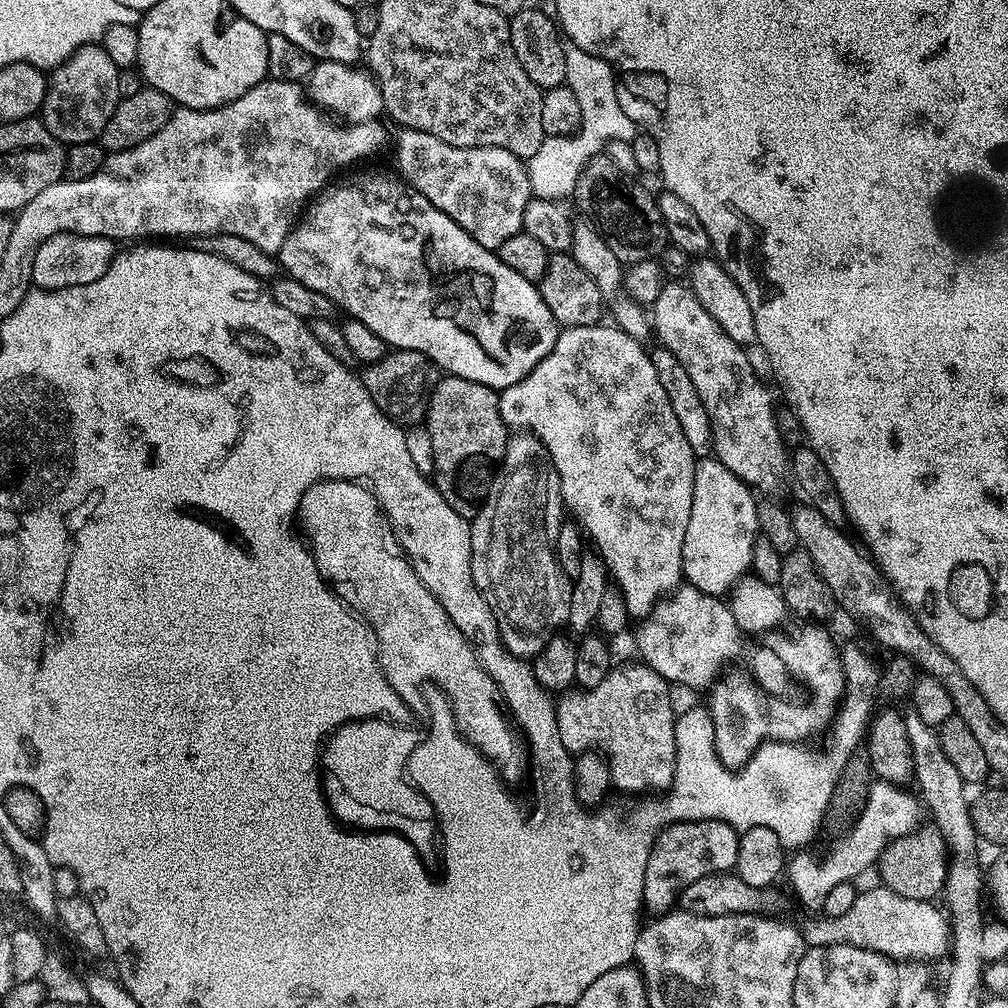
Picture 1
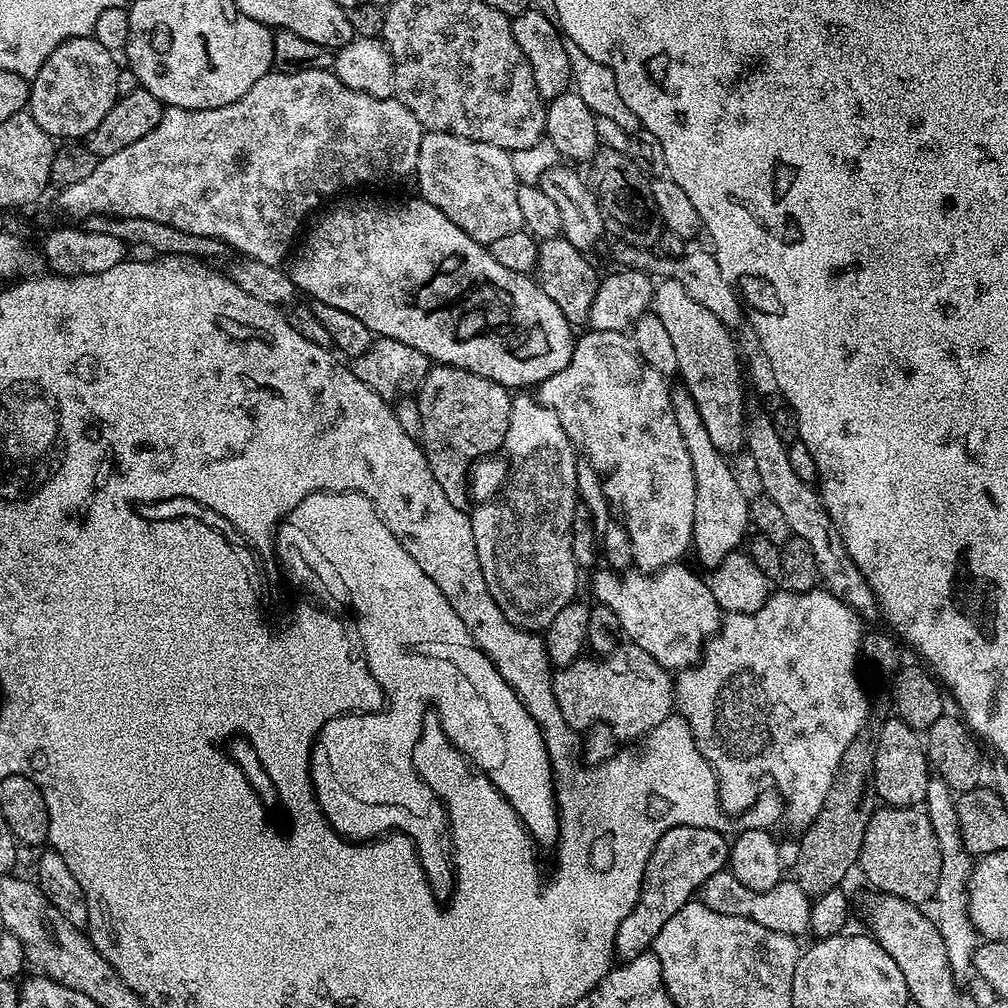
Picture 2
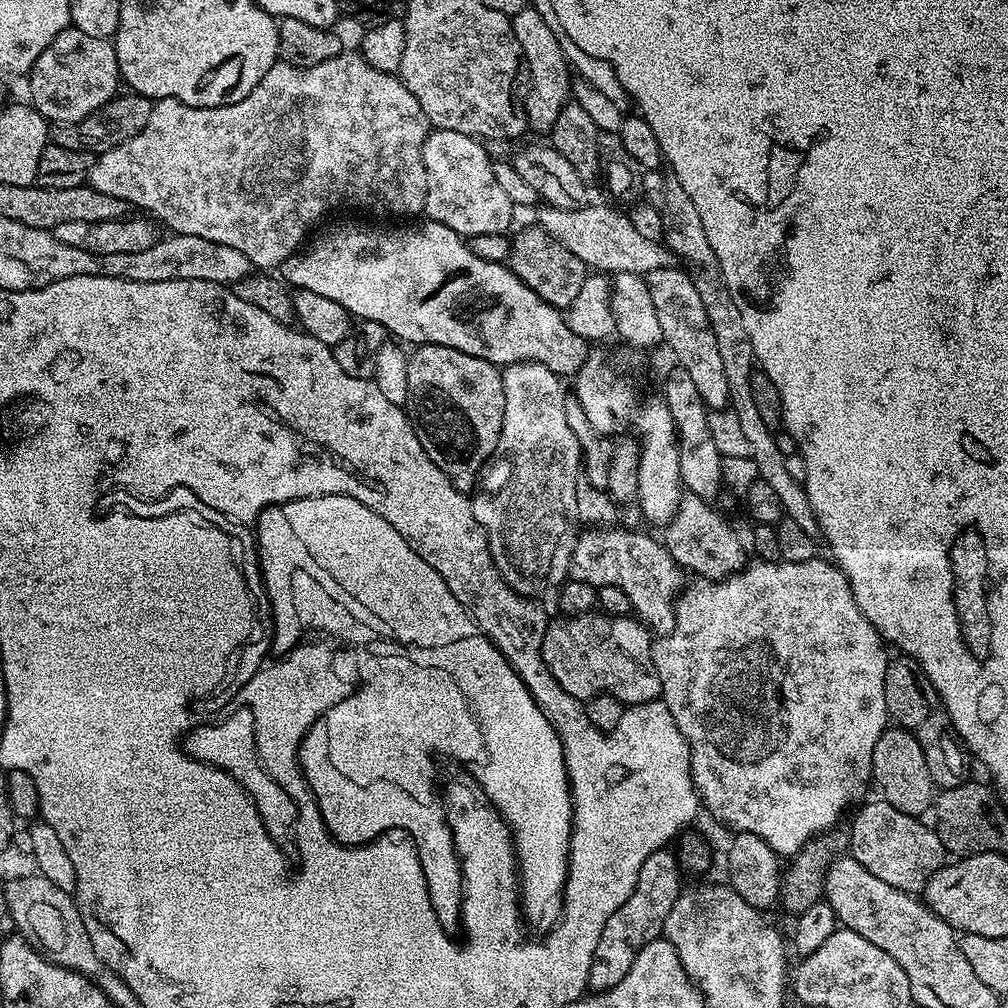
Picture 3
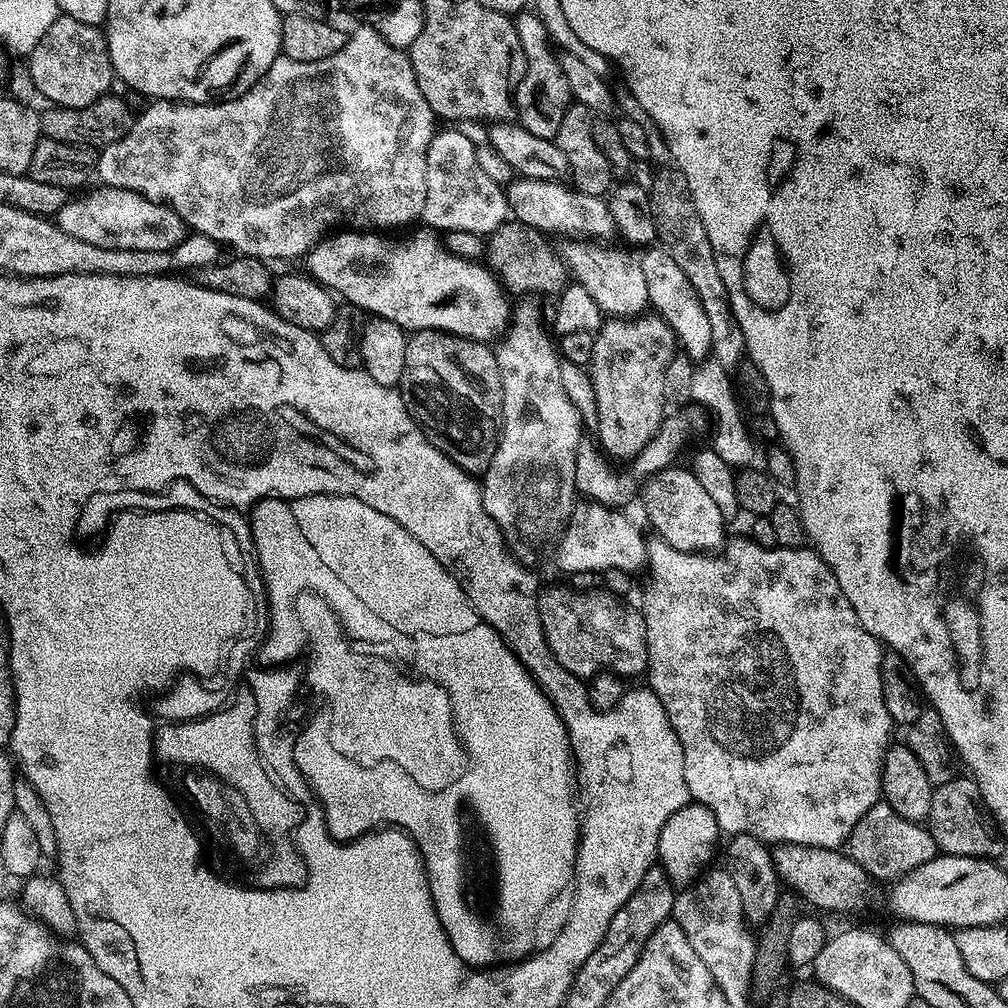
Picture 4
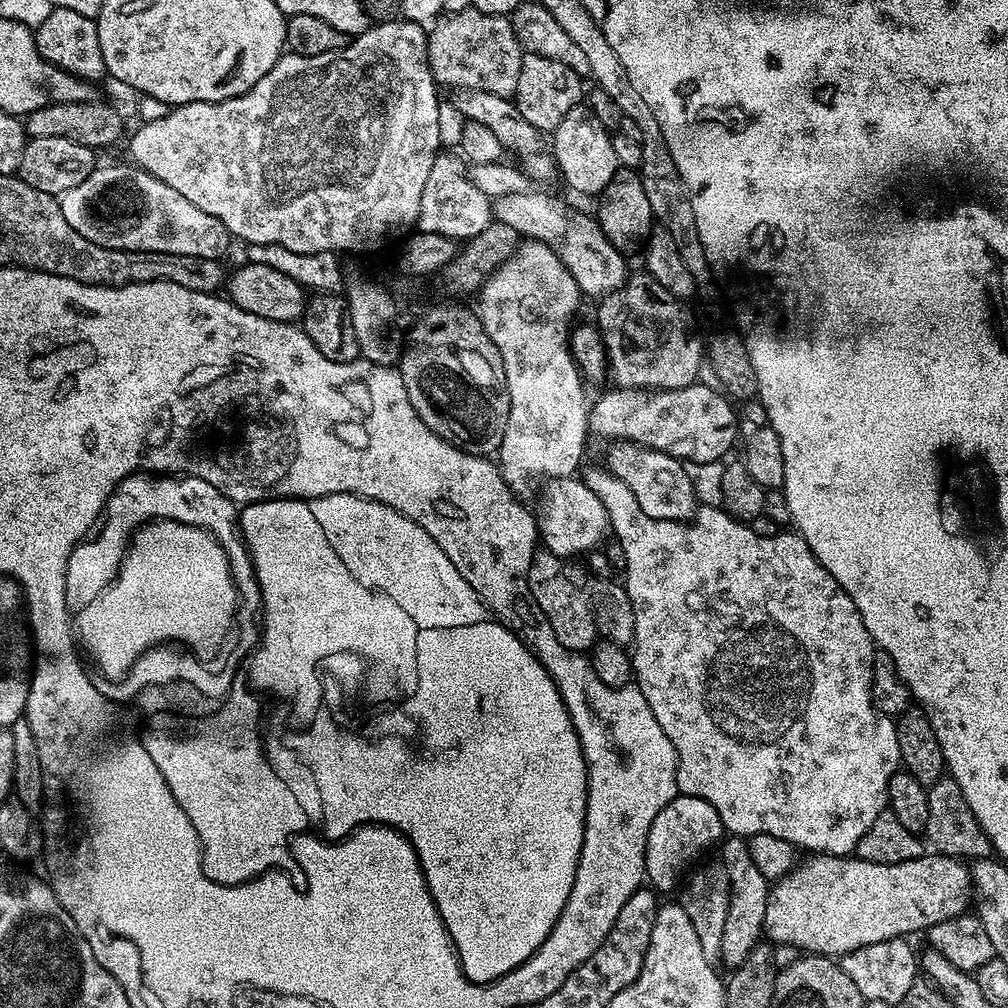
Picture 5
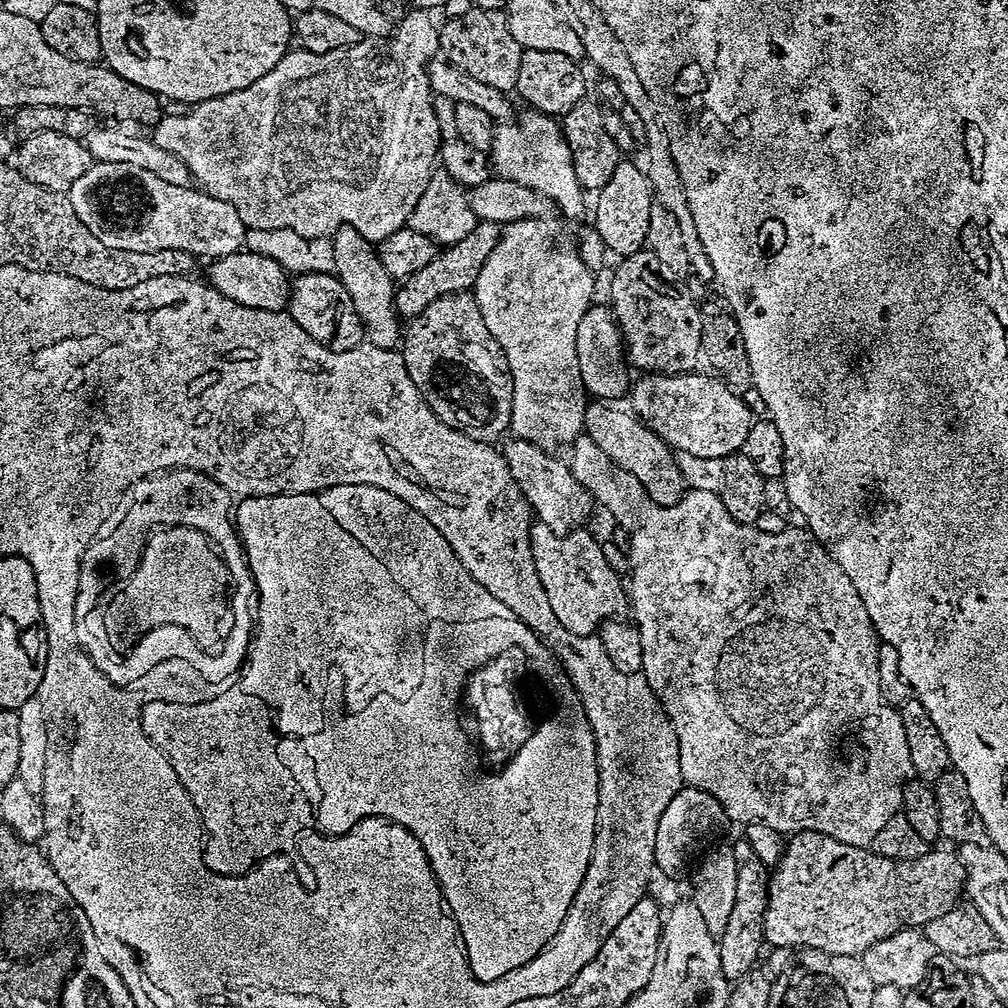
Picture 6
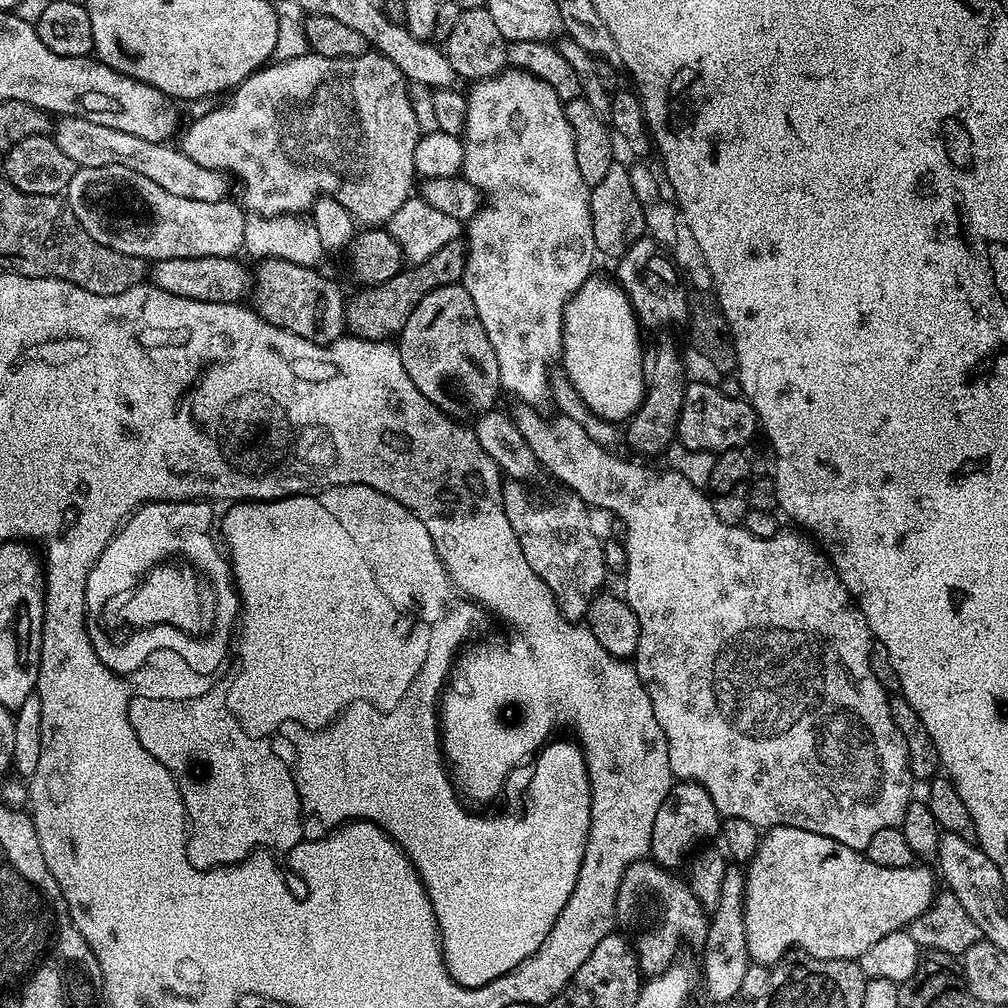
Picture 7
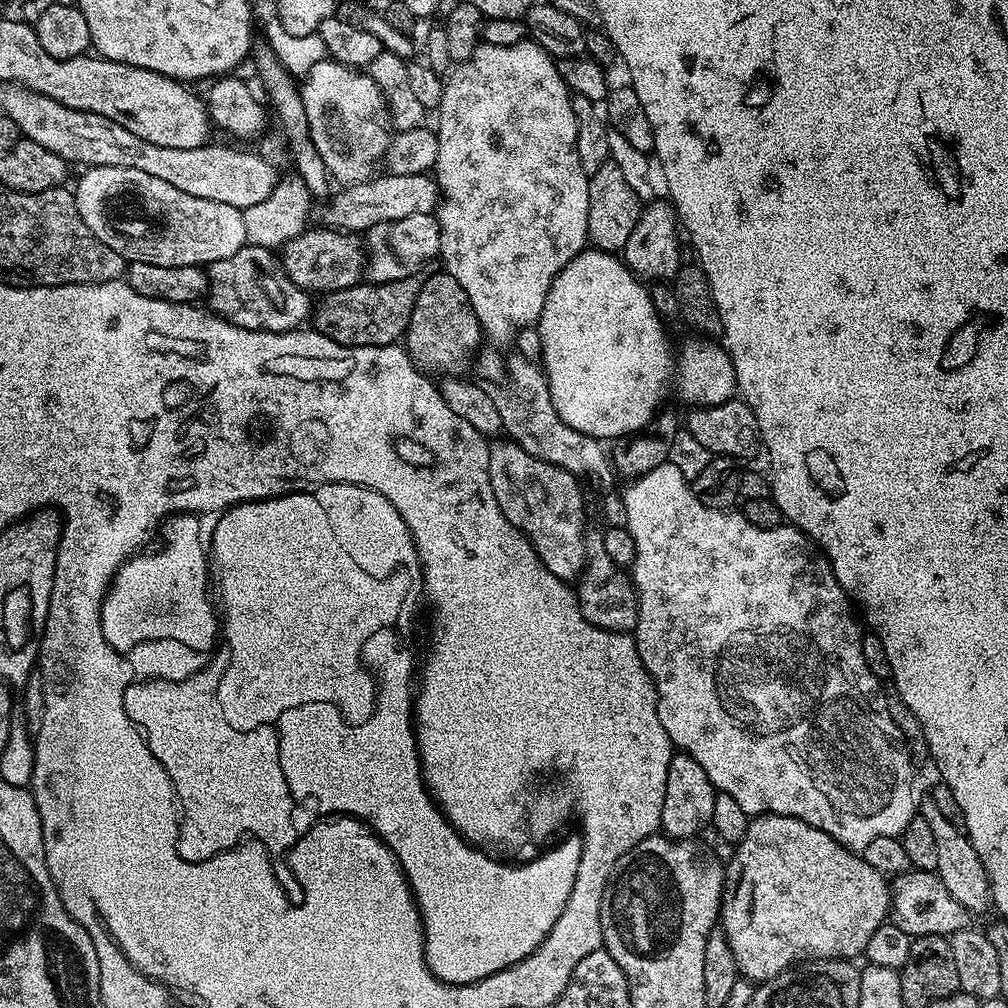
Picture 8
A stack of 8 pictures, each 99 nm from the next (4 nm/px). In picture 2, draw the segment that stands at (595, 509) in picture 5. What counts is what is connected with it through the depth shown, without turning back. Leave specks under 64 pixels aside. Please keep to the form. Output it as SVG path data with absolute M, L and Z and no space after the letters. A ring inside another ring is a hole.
M677 562L649 572L608 570L610 572L593 571L591 573L593 574L592 592L597 596L595 599L616 612L620 623L619 631L628 635L627 639L631 643L646 650L646 654L650 654L654 662L658 662L663 668L669 670L691 668L700 659L704 645L710 637L720 631L722 619L722 609L714 598L714 594L709 590L707 579L700 577L699 580L690 569L683 568L682 565L683 563Z

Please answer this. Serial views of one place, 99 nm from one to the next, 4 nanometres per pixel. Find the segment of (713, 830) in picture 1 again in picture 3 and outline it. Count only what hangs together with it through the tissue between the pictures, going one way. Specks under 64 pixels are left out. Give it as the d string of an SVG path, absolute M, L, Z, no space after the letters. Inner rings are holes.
M667 847L658 848L654 854L650 854L650 858L642 862L636 889L630 898L626 898L626 902L622 902L622 906L618 906L618 910L614 910L614 914L610 914L606 926L602 926L602 938L598 938L588 978L588 987L593 993L605 992L618 986L618 982L630 974L630 966L634 966L634 958L642 946L661 939L666 914L670 914L670 909L682 891L682 869L677 853L668 851Z

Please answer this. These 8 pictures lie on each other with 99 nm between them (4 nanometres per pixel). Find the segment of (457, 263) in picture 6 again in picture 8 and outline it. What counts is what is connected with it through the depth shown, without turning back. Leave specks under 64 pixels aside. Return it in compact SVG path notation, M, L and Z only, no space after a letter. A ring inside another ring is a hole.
M419 275L398 278L394 282L361 282L352 288L329 292L315 305L310 324L315 331L347 348L386 346L397 343L407 333L410 314L420 293Z

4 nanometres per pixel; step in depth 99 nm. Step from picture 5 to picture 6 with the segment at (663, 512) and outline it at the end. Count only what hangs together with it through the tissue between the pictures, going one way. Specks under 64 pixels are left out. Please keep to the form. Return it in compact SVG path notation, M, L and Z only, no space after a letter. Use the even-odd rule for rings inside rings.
M589 408L583 413L583 435L592 441L611 459L617 468L622 469L645 492L647 499L655 507L673 505L684 493L684 485L679 467L670 466L667 459L658 456L657 445L646 440L640 440L632 434L620 432L608 420L602 418L596 409Z

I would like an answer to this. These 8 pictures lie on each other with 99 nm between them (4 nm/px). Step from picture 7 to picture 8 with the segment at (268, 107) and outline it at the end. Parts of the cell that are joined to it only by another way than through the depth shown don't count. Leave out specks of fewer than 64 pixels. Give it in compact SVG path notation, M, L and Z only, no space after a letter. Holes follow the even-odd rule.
M331 58L319 60L306 73L303 80L299 85L299 89L302 102L306 106L308 133L312 139L312 145L315 146L317 154L320 155L322 162L326 166L329 177L335 183L337 180L340 186L361 184L373 179L378 172L376 163L387 152L388 155L390 152L390 132L388 134L387 130L384 129L386 105L377 83L365 71L347 68L345 64L339 64L338 61Z

